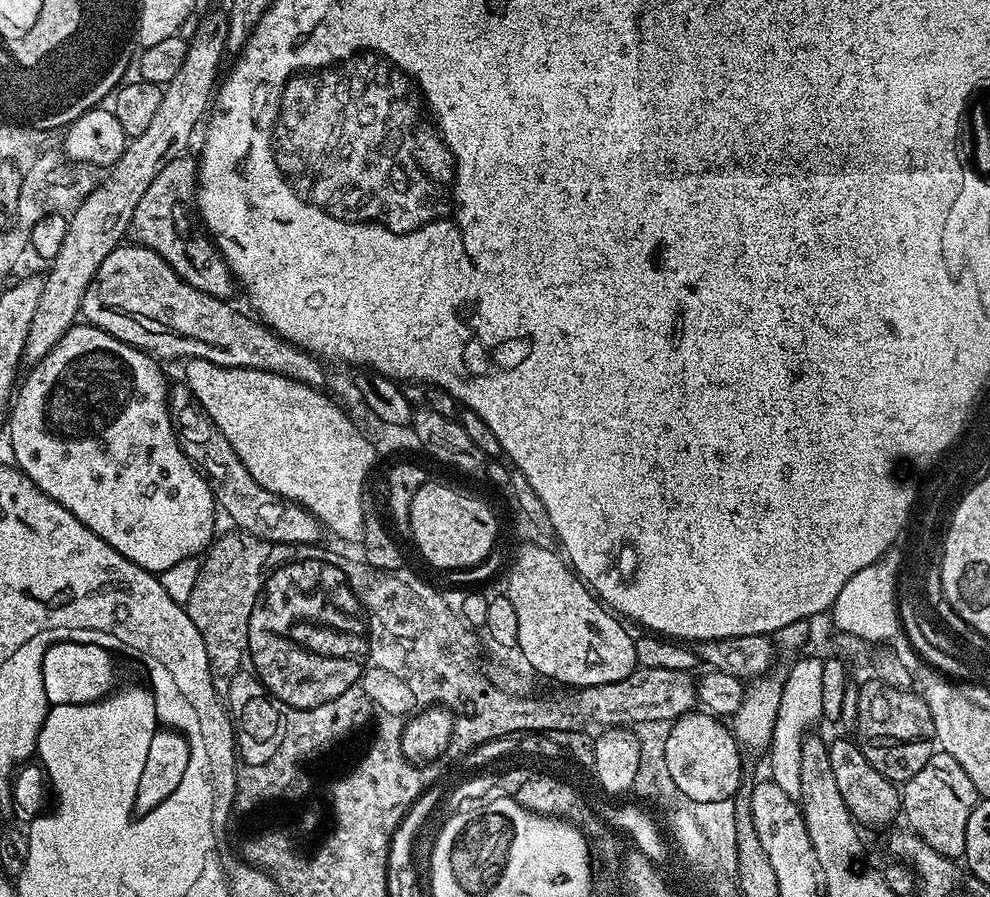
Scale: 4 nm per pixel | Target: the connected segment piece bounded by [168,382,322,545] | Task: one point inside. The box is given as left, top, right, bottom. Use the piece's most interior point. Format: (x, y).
(256, 510)

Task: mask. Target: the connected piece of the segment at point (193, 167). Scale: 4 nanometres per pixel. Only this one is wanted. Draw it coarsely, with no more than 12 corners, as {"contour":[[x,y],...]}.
{"contour":[[198,164],[162,166],[130,236],[202,294],[238,285],[207,235],[192,233]]}

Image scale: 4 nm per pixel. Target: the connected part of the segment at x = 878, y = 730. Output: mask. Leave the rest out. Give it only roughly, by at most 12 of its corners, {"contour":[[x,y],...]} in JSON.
{"contour":[[873,678],[854,739],[887,780],[914,778],[938,750],[930,706]]}

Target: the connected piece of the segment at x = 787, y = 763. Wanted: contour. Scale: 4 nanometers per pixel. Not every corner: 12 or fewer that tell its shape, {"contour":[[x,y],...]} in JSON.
{"contour":[[824,660],[783,673],[770,780],[802,794],[802,742],[822,720]]}

